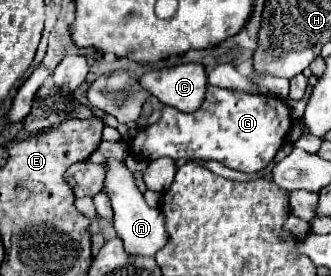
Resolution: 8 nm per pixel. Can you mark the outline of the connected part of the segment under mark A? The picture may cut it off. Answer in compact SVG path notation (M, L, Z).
M105 160L103 162L107 174L105 174L105 188L103 192L107 192L113 212L115 212L115 230L117 236L123 240L127 254L133 256L155 256L165 244L167 244L167 232L165 232L165 222L163 222L163 214L157 208L151 208L143 194L139 192L133 172L127 170L123 160Z

